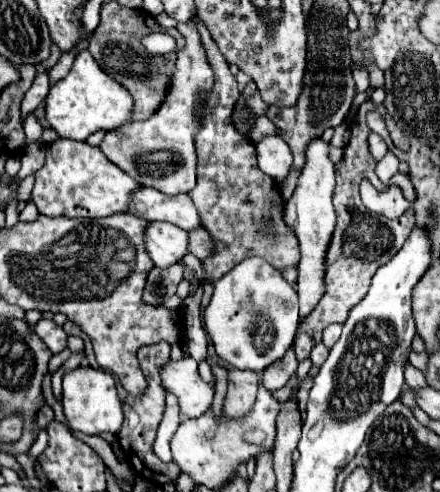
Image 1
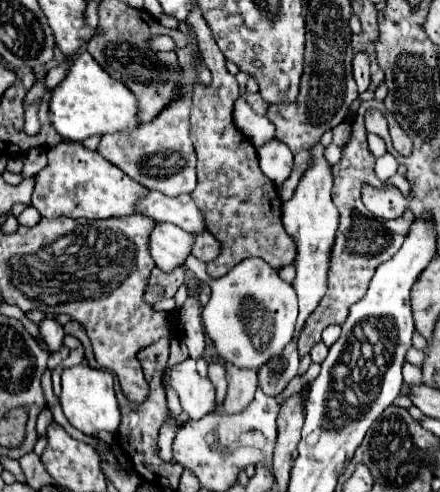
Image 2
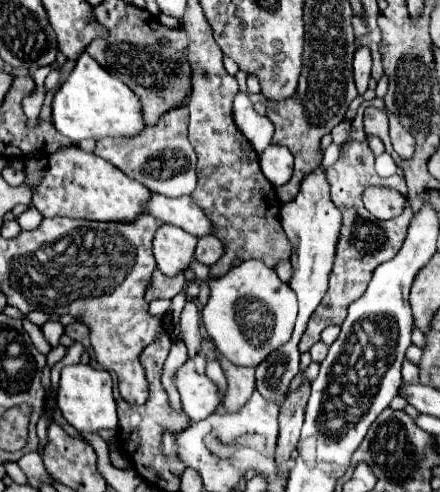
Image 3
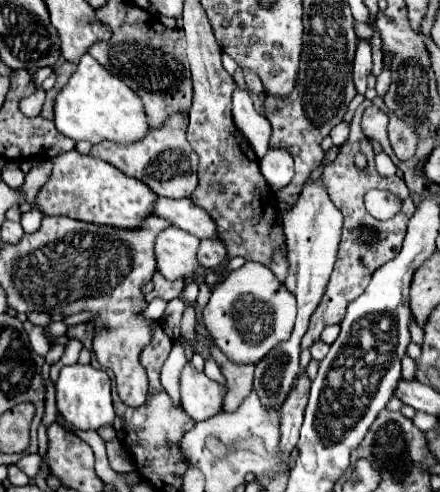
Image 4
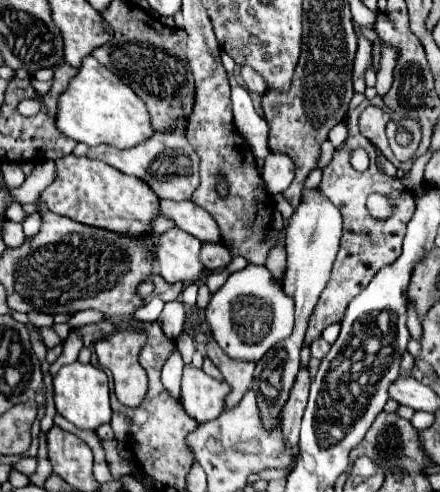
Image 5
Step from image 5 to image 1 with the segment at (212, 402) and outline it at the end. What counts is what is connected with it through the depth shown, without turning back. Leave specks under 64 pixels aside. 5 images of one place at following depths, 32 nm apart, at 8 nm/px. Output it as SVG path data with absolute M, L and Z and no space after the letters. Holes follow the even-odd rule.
M194 358L168 360L160 368L160 380L164 390L178 398L182 416L198 418L210 408L214 388L200 378L198 362Z

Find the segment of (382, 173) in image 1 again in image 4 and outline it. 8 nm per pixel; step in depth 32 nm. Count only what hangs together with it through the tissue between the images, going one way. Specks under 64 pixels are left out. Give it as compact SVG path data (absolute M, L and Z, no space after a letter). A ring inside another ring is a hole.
M381 152L375 157L375 167L377 172L384 177L393 176L397 172L397 167L391 158L384 152Z

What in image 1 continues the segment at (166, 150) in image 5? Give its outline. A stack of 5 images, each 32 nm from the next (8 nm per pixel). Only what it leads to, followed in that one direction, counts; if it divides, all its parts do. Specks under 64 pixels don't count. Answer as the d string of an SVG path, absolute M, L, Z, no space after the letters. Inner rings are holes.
M190 20L186 24L178 24L176 30L184 36L186 46L178 52L176 68L172 80L168 82L164 102L148 120L130 122L122 128L116 128L108 132L100 144L100 150L106 154L106 158L132 176L140 186L150 186L170 196L190 192L196 184L194 136L200 130L200 118L196 110L204 106L208 92L214 86L214 72L206 58L196 22Z

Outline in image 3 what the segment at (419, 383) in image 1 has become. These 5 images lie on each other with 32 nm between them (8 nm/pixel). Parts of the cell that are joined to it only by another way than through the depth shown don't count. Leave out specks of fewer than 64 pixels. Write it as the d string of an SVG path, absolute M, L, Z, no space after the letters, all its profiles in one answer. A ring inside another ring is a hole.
M404 360L404 364L402 364L402 378L404 378L404 382L412 382L412 384L420 382L418 372L420 372L420 370L418 370L418 366L416 366L416 364L412 364L412 362Z

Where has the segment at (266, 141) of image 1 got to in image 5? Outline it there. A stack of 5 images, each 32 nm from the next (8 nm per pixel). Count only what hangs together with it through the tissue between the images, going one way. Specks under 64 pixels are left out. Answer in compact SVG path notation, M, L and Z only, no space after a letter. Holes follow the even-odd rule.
M270 152L264 158L264 166L262 166L262 176L264 182L268 184L268 192L270 194L278 194L284 192L284 188L288 188L288 184L294 178L294 164L288 158L288 154L282 152Z

